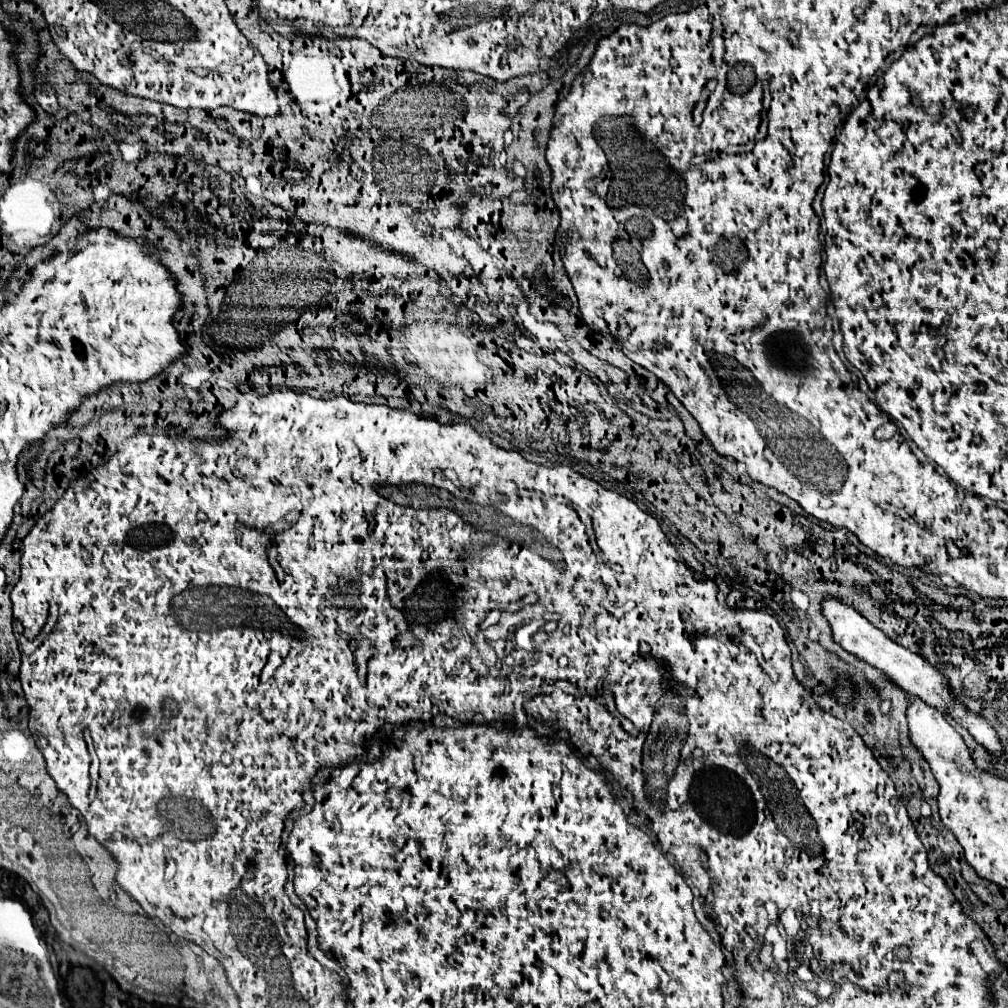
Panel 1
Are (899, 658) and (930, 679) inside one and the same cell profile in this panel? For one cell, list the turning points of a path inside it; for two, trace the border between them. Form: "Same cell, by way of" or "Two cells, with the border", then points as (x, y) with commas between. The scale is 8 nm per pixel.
Same cell, by way of (912, 672)

